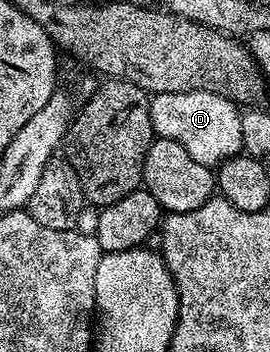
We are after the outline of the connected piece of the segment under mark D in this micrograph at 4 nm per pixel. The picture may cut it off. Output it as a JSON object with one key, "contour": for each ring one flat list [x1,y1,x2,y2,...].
{"contour":[[188,90,154,94,149,100,153,133,158,138,175,140,199,164,216,168,228,158,242,153,243,132,239,132,242,111,238,103,210,90]]}

